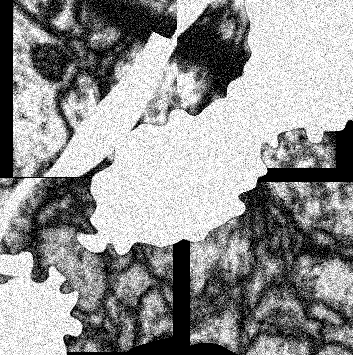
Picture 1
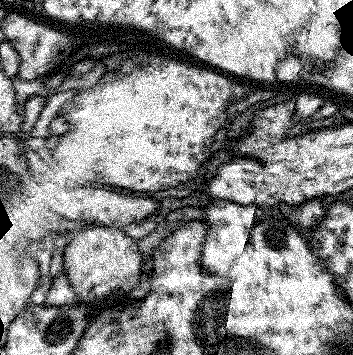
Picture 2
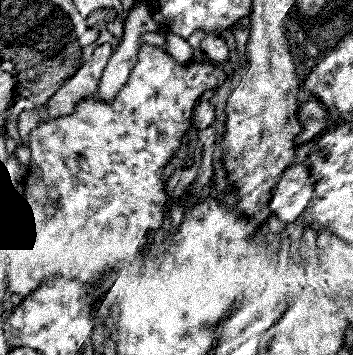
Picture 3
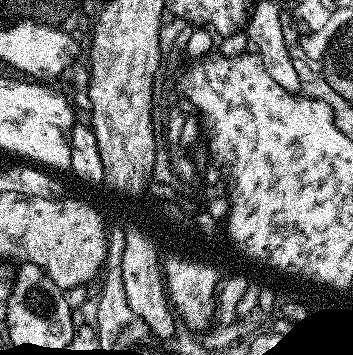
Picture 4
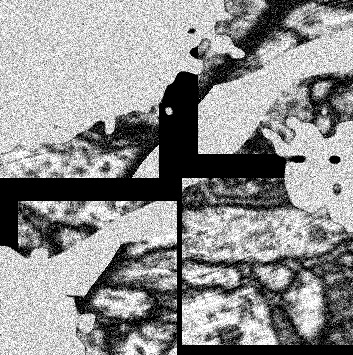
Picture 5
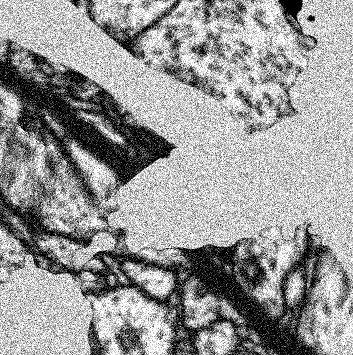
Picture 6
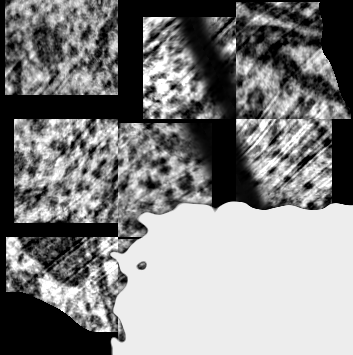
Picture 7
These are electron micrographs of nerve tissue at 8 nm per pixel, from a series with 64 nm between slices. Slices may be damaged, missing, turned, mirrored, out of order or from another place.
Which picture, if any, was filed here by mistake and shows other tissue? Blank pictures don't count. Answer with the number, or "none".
7

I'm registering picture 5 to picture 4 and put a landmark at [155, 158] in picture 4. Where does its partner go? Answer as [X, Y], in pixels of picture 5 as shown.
[225, 205]

